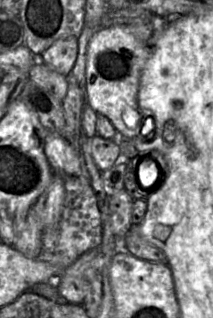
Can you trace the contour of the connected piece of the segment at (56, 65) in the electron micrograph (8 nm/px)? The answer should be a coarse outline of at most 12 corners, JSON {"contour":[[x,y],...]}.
{"contour":[[78,38],[56,40],[41,60],[68,76],[78,56]]}

